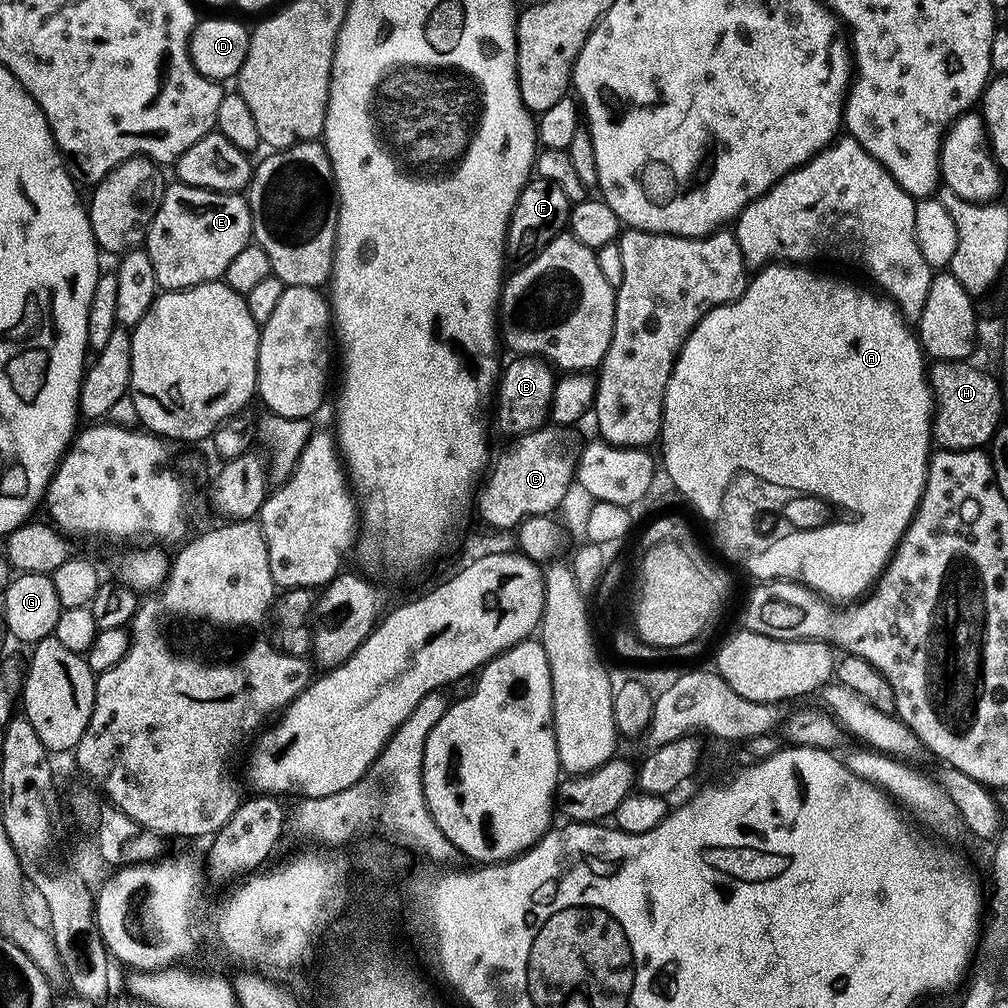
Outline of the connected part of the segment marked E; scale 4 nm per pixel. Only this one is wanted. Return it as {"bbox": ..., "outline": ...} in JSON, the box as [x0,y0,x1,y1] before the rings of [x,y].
{"bbox":[146,182,252,290],"outline":[[[172,182],[164,189],[158,210],[148,227],[146,251],[154,266],[160,288],[179,290],[192,288],[201,282],[212,282],[220,276],[240,256],[240,251],[252,240],[252,211],[247,199],[238,192],[215,192],[205,188],[195,188],[189,184]]]}

